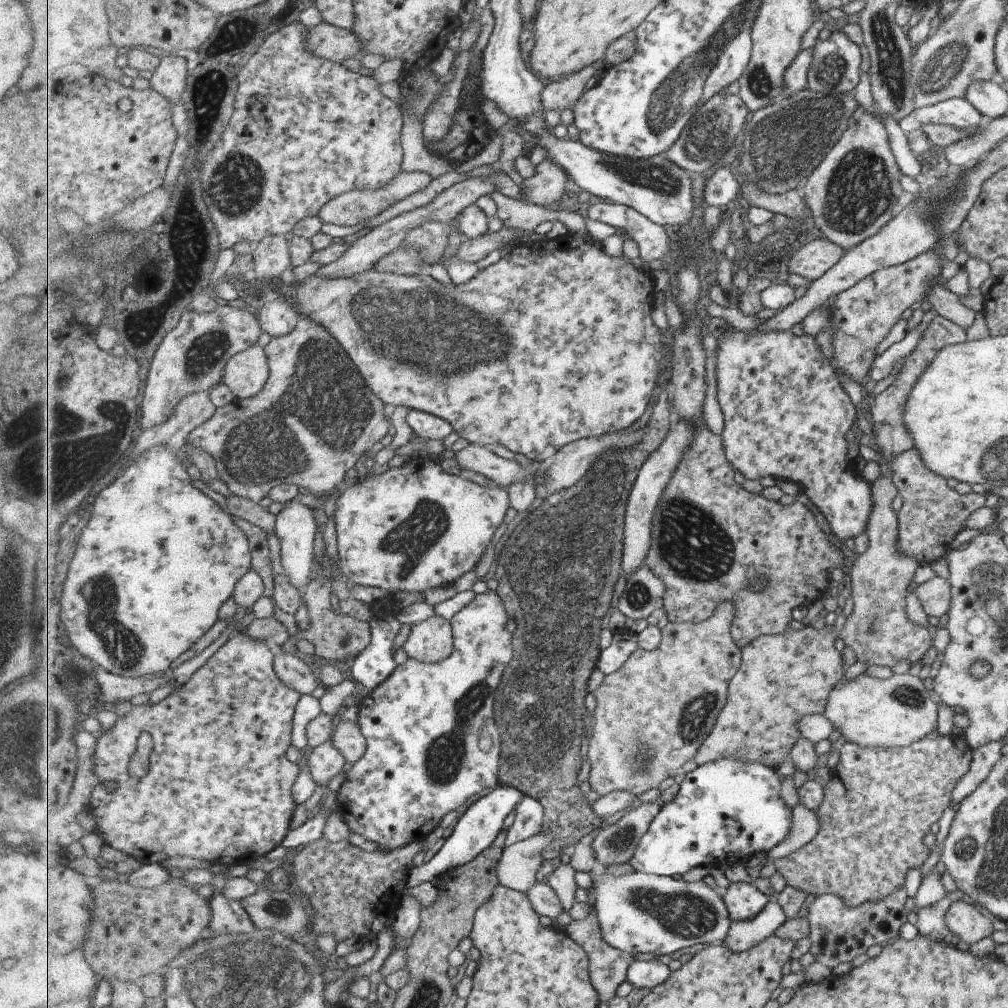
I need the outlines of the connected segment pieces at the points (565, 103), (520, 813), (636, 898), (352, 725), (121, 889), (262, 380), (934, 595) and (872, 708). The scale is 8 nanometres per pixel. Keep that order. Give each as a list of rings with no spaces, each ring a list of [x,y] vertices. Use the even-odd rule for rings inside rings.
[[[601,64],[592,65],[571,77],[565,77],[558,82],[550,82],[542,92],[544,109],[558,110],[561,113],[568,108],[576,108],[578,101],[588,88],[588,82],[605,68],[605,65]]]
[[[526,796],[517,806],[516,811],[515,823],[511,826],[505,840],[506,847],[511,847],[513,844],[540,835],[540,832],[544,830],[546,810],[538,800]]]
[[[638,870],[620,876],[600,872],[592,888],[605,939],[612,946],[634,955],[650,952],[655,956],[666,956],[696,944],[724,944],[733,928],[734,920],[725,897],[704,881],[690,883]]]
[[[340,719],[332,741],[345,759],[353,764],[366,754],[369,745],[361,725],[348,719]]]
[[[176,877],[154,888],[140,888],[130,881],[122,884],[115,880],[98,879],[94,882],[92,896],[97,900],[97,908],[91,912],[96,919],[88,926],[90,930],[82,951],[92,970],[109,980],[140,982],[146,975],[163,972],[183,954],[183,950],[188,950],[200,941],[204,930],[211,926],[213,919],[210,900],[200,896],[197,888],[188,884],[183,877]]]
[[[259,344],[242,351],[227,366],[224,383],[244,403],[263,392],[271,377],[271,364],[266,349]]]
[[[936,576],[922,583],[915,589],[915,594],[926,614],[930,616],[944,616],[952,604],[951,586],[942,577]]]
[[[861,673],[845,682],[842,679],[834,686],[823,715],[830,721],[833,730],[840,732],[841,742],[854,743],[862,747],[907,747],[922,740],[930,731],[936,729],[940,702],[927,693],[924,680],[910,673],[893,674],[890,678],[879,678],[877,674]]]

